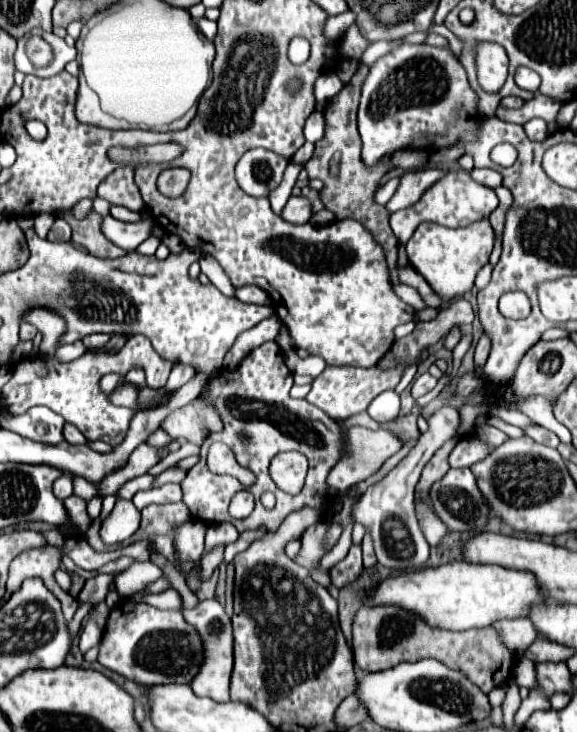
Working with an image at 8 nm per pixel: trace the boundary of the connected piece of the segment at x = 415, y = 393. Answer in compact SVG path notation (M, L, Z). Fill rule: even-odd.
M425 372L425 374L421 374L421 376L415 378L415 382L411 386L411 396L419 398L419 396L427 394L429 390L433 390L435 384L437 384L437 378L433 378L429 372Z

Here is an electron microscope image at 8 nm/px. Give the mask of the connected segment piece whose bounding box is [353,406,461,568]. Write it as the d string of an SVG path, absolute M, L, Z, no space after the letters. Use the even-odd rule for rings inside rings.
M443 406L437 410L429 420L429 430L423 432L417 440L417 444L411 448L411 452L377 484L369 486L363 494L363 498L353 508L355 522L363 522L363 526L371 532L375 554L379 564L387 568L421 568L429 558L429 544L419 528L417 516L415 516L415 486L419 482L421 470L431 460L435 450L439 450L451 436L457 434L461 426L461 416L455 408Z

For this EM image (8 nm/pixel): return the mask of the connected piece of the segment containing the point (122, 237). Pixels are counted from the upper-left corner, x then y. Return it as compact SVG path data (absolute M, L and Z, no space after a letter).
M107 216L103 220L103 234L113 242L117 244L119 248L123 250L135 250L141 242L145 242L151 232L155 228L155 220L153 218L147 218L143 222L135 222L135 224L125 224L125 222L119 222L111 216Z

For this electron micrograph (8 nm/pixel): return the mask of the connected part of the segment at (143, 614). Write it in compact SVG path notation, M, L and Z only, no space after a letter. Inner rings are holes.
M121 598L109 612L107 626L103 632L103 640L99 644L99 664L145 686L153 684L191 684L191 680L199 674L203 664L203 640L199 632L185 622L183 614L177 610L159 610L143 602L133 602L131 598Z

